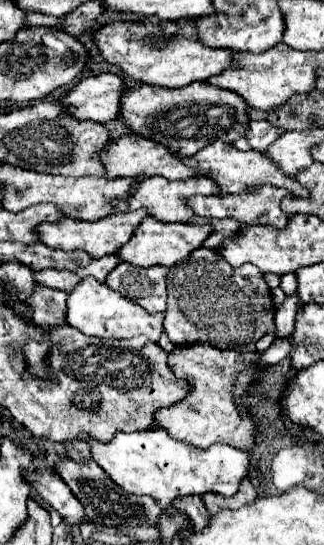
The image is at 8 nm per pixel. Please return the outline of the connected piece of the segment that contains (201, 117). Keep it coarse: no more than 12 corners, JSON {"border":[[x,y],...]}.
{"border":[[210,83],[126,89],[134,133],[184,157],[234,143],[250,105]]}

